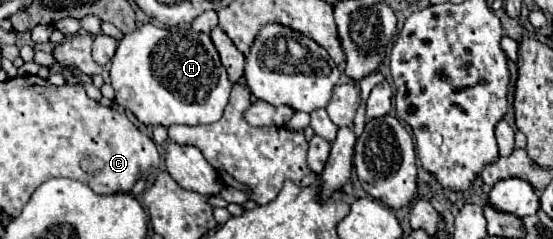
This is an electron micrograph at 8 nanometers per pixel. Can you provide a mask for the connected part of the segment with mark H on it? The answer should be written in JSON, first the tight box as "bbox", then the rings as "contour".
{"bbox":[111,24,231,126],"contour":[[[143,24],[139,30],[131,32],[131,34],[125,34],[123,40],[119,42],[117,46],[117,52],[111,60],[111,86],[115,88],[115,102],[127,110],[131,110],[135,114],[135,118],[145,124],[145,126],[173,126],[173,124],[187,124],[187,126],[201,126],[201,124],[211,124],[211,122],[217,122],[221,116],[223,116],[223,110],[229,102],[229,92],[231,92],[231,82],[227,78],[227,72],[219,60],[219,54],[209,38],[209,34],[201,34],[201,32],[195,32],[191,28],[187,30],[179,30],[179,28],[159,28],[159,26],[153,26],[153,24]]]}

